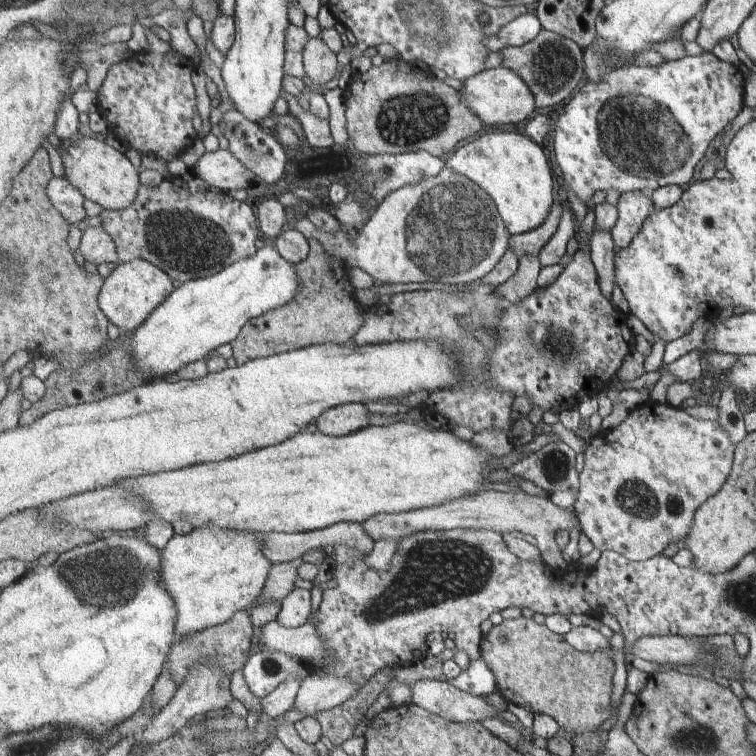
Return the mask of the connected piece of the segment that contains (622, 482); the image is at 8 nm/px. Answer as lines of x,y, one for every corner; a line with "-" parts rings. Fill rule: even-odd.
647,400
615,429
600,431
590,440
581,460
581,491
575,505
582,532
603,550
615,550
630,560
644,562
664,548
681,542
694,526
696,512
720,492
733,468
735,444
720,421
696,419
681,406

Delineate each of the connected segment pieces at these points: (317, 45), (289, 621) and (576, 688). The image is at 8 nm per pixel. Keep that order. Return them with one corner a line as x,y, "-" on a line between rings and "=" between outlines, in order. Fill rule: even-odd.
311,37
305,48
307,76
314,84
328,84
340,74
338,53
322,37
=
297,588
282,603
282,610
278,616
278,622
285,627
301,627
311,620
312,612
312,592
302,588
=
521,616
506,619
483,635
481,646
483,659
491,666
499,684
499,691
510,702
532,710
535,715
552,715
568,736
572,738
585,732
599,731
606,719
612,718
612,694
614,694
614,674
616,662
607,651
602,656
578,650
566,635
554,632
550,625
540,624
533,618

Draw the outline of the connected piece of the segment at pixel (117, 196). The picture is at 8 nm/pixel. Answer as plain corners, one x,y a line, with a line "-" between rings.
81,136
61,151
65,176
84,196
100,203
105,209
122,210
137,201
142,170
125,153
98,138

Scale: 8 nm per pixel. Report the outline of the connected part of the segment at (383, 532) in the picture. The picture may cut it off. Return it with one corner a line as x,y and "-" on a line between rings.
482,491
473,497
449,502
439,507
428,507
403,513
386,513
372,517
363,522
365,531
374,537
375,541
395,540
402,542
406,537
416,533
428,531
453,531
454,529
486,529
506,535
510,532
531,534
540,540
543,558
555,571
566,571
570,564
566,558
560,556
560,549
556,543
558,530
569,531
574,526
574,516
570,509
556,506
550,496
535,496
528,492
499,492

